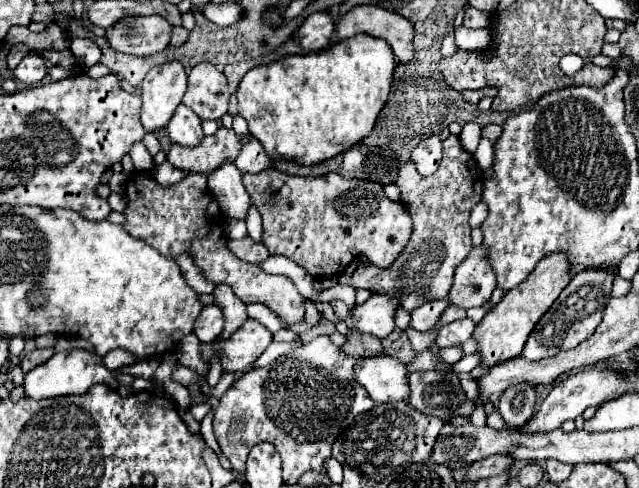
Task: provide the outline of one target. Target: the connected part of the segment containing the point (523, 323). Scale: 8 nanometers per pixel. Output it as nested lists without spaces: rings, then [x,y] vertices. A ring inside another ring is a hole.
[[[562,250],[544,256],[538,262],[538,266],[534,268],[534,272],[520,286],[508,290],[506,296],[502,298],[502,302],[484,316],[484,320],[474,330],[474,338],[480,344],[478,352],[484,358],[484,362],[482,362],[484,366],[494,366],[498,362],[520,356],[520,352],[526,344],[526,338],[530,336],[530,332],[534,330],[534,326],[538,324],[542,314],[554,304],[558,294],[570,284],[570,280],[572,280],[570,268],[572,268],[572,264],[568,262],[568,254],[564,254]]]

